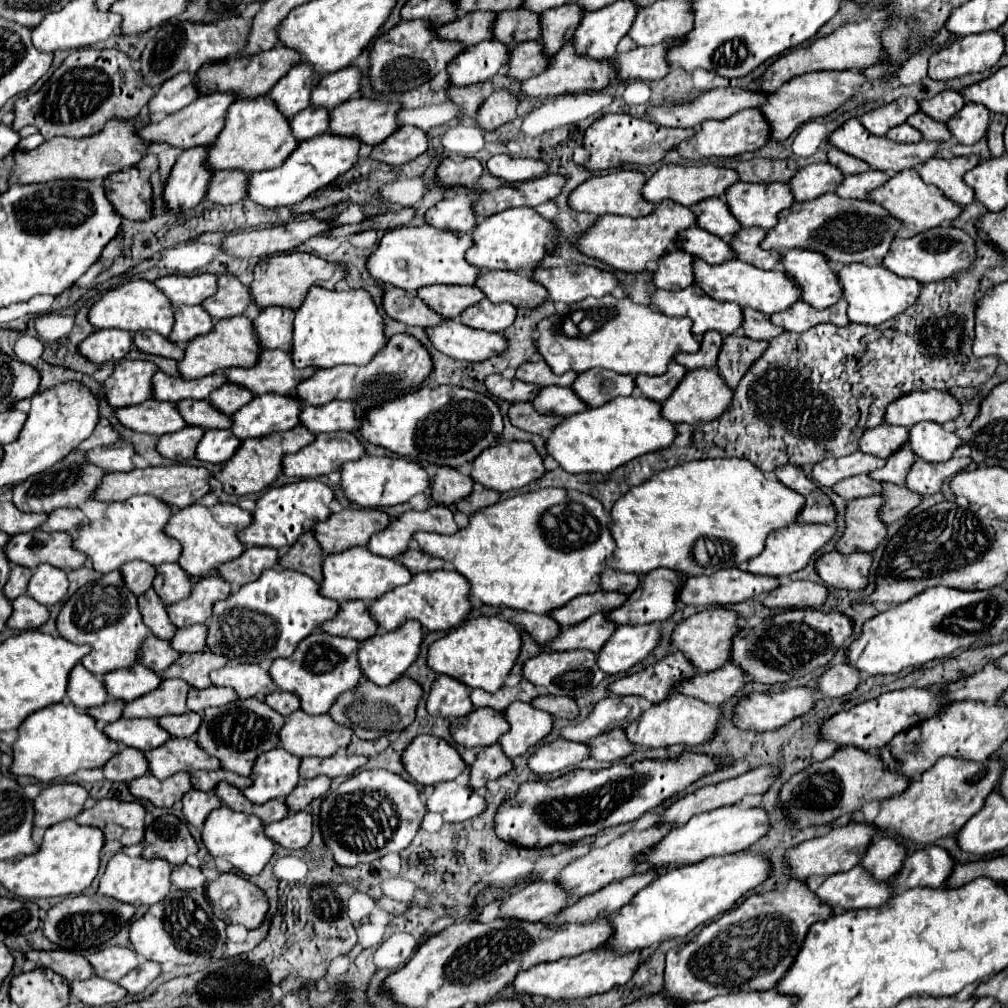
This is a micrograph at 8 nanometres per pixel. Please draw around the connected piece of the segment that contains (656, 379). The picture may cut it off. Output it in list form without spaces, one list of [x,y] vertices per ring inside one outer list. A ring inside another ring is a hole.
[[[671,362],[667,374],[663,376],[647,376],[647,374],[639,374],[635,378],[637,382],[637,388],[643,396],[655,400],[655,402],[663,402],[667,400],[673,390],[679,386],[679,382],[683,380],[683,376],[687,374],[687,368],[677,364],[677,362]]]

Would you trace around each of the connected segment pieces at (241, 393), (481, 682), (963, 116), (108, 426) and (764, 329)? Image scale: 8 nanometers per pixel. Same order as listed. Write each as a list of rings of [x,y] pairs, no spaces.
[[[225,384],[223,388],[217,388],[211,396],[209,402],[219,408],[225,414],[233,414],[239,408],[243,408],[245,404],[249,404],[249,400],[253,400],[253,392],[245,392],[245,388],[237,388],[237,384]]]
[[[479,616],[463,622],[459,628],[449,632],[445,638],[439,638],[429,646],[427,664],[437,674],[447,674],[461,680],[469,688],[481,688],[485,692],[497,692],[505,686],[505,678],[513,670],[521,654],[521,632],[515,624],[501,620],[497,616]]]
[[[967,102],[963,110],[947,122],[947,126],[959,144],[975,144],[985,136],[989,128],[989,116],[989,108],[981,108],[981,104]]]
[[[101,418],[93,436],[89,436],[83,444],[79,444],[81,450],[93,450],[97,446],[107,446],[107,444],[113,444],[115,440],[121,440],[121,434],[113,428],[113,424],[107,420],[107,418]]]
[[[743,308],[745,322],[743,322],[743,334],[753,340],[773,340],[779,334],[785,332],[785,328],[777,328],[775,324],[769,324],[769,318],[763,312],[755,312],[753,308]]]

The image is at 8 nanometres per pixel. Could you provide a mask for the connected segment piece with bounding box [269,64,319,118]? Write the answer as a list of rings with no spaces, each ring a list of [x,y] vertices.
[[[297,64],[287,76],[283,76],[273,86],[269,96],[271,100],[275,100],[277,110],[283,112],[287,118],[291,118],[293,114],[309,106],[311,88],[317,84],[319,84],[319,78],[317,74],[313,74],[309,64]]]

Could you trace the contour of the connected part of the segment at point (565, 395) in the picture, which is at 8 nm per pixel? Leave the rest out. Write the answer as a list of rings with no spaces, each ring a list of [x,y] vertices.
[[[561,386],[541,388],[537,398],[533,400],[533,406],[541,414],[555,414],[555,416],[569,416],[589,408],[585,402],[581,402],[579,396],[575,396],[571,388],[561,388]]]

